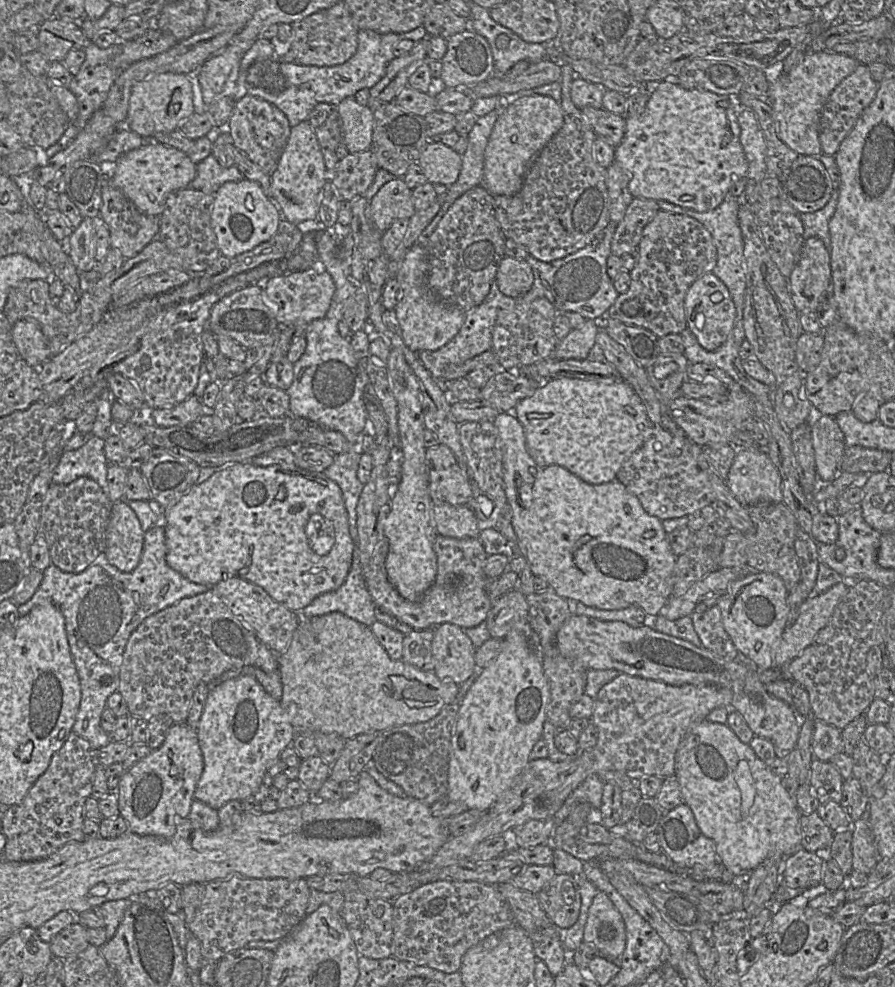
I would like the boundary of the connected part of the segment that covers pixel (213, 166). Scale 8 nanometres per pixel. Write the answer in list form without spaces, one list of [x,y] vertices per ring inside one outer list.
[[[210,154],[196,166],[196,175],[186,188],[192,188],[205,194],[215,194],[226,182],[245,179],[236,165],[226,168],[221,166],[213,154]]]

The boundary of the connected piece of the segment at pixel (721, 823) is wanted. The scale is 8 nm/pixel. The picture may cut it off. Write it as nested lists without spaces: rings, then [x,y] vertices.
[[[703,720],[694,727],[690,727],[682,739],[675,758],[675,775],[678,778],[683,803],[688,805],[694,814],[696,824],[704,836],[713,840],[717,859],[734,875],[750,874],[765,859],[773,855],[781,855],[784,858],[793,855],[803,849],[801,845],[801,812],[796,804],[795,796],[792,796],[776,776],[762,760],[760,760],[749,744],[744,744],[727,724]]]

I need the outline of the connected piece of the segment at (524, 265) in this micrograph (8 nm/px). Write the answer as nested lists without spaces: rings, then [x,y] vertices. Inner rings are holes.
[[[509,256],[501,260],[495,277],[500,291],[509,297],[519,297],[527,293],[533,280],[533,270],[526,259]]]

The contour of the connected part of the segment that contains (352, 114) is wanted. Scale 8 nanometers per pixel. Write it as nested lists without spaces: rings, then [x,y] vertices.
[[[354,97],[345,98],[338,105],[341,118],[341,140],[349,153],[370,149],[374,130],[374,111],[360,105]]]

